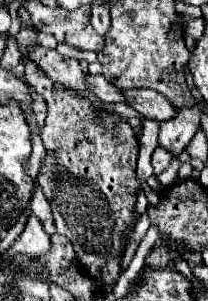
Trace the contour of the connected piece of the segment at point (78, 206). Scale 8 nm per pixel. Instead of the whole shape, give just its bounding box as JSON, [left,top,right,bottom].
[17,20,137,284]

